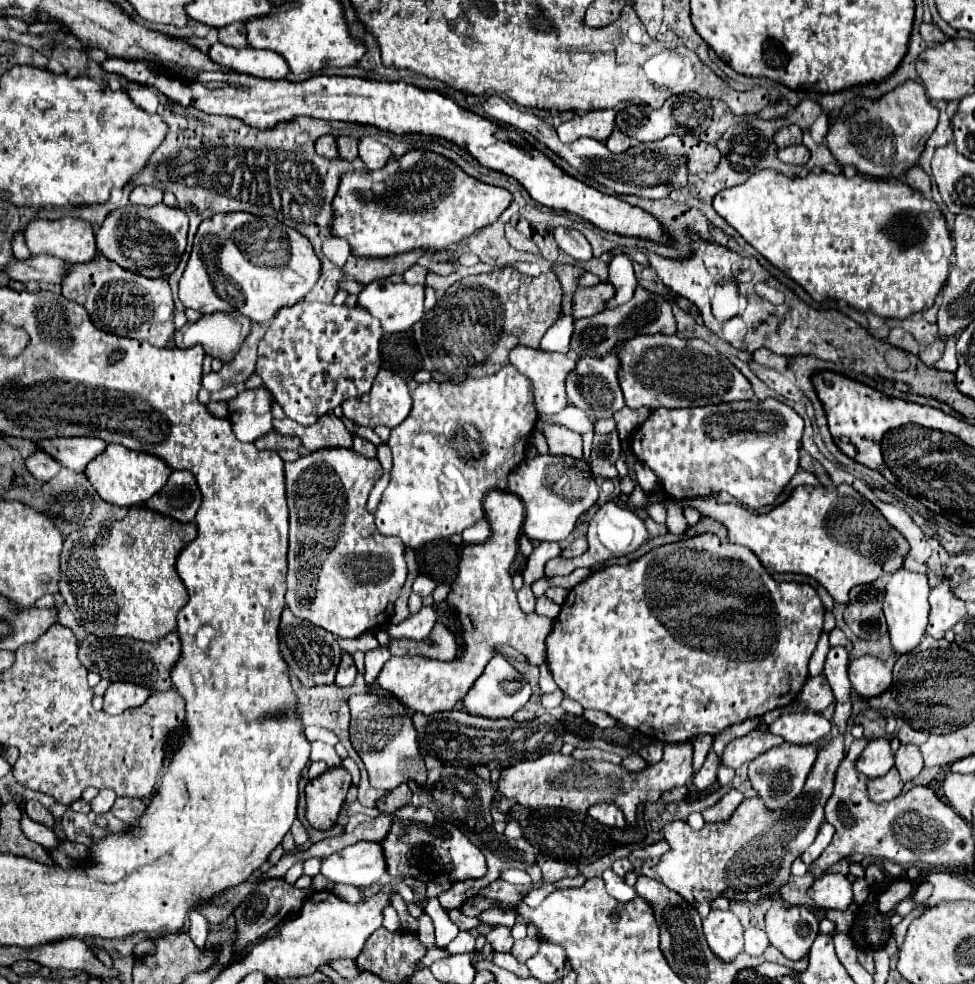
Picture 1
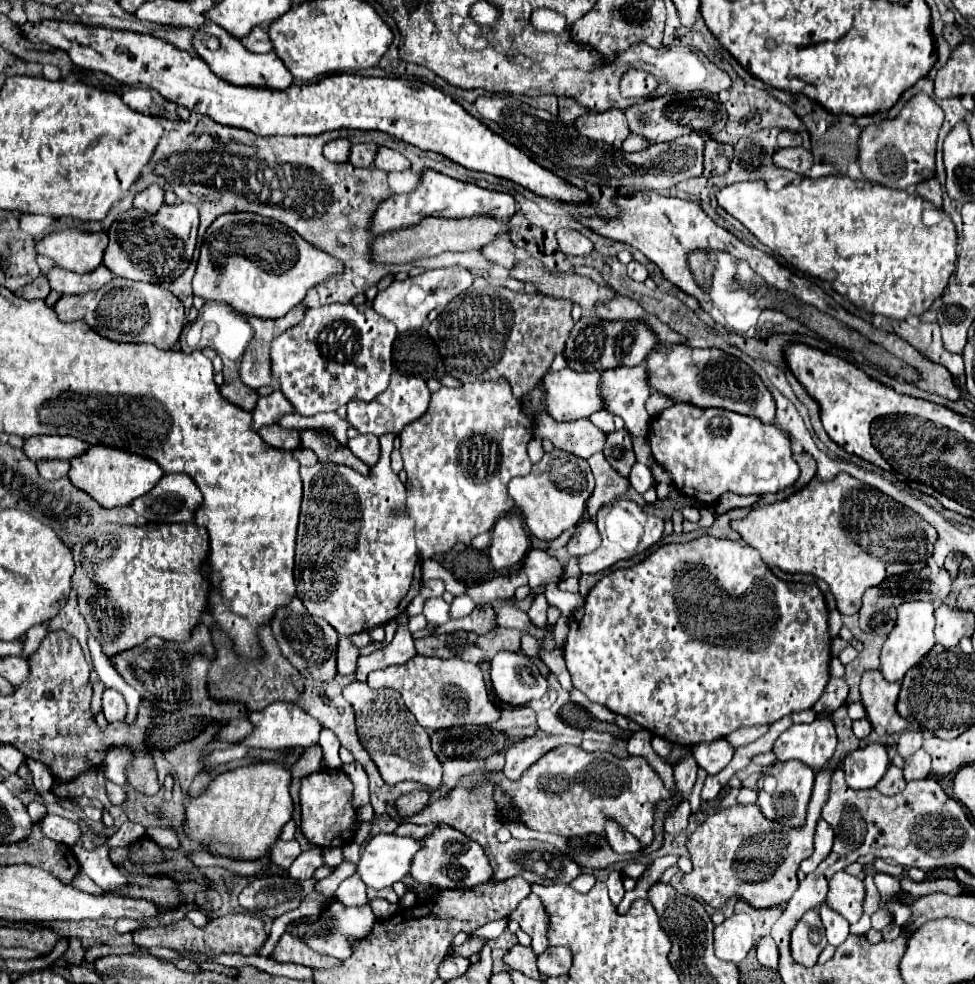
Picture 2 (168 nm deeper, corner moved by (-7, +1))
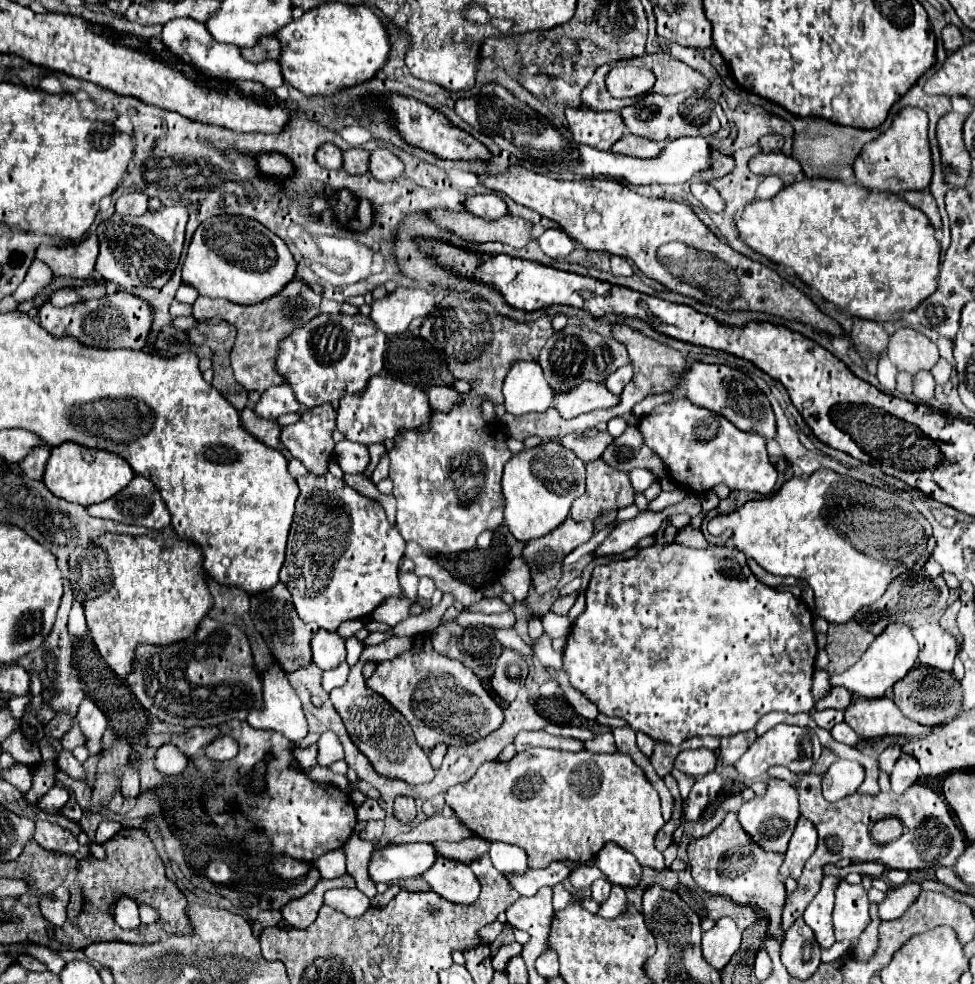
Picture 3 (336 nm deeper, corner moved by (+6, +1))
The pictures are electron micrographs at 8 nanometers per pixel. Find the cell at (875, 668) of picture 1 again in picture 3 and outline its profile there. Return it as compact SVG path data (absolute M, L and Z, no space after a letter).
M853 698L853 704L845 712L845 722L863 740L881 736L920 735L929 730L929 726L905 718L887 698L877 698L875 702L867 702L867 698Z

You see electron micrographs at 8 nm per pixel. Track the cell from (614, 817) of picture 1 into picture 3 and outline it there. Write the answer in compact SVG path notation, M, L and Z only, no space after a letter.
M615 844L603 846L603 850L595 856L595 866L607 876L611 884L635 888L641 880L641 866L635 856Z

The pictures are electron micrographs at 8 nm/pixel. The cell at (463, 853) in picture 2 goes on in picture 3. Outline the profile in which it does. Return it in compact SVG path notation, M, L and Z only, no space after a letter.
M437 858L435 866L423 874L423 880L445 900L455 904L473 904L479 896L479 880L469 866L453 860Z

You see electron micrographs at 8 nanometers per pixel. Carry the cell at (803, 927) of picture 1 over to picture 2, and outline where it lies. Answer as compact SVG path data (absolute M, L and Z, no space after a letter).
M814 910L806 912L796 922L790 934L790 948L792 948L794 960L802 966L814 966L826 944L828 942L824 938L824 926L822 926L820 914Z

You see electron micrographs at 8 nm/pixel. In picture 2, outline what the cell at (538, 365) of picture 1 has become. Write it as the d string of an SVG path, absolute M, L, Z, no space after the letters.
M562 368L560 372L546 372L546 376L542 378L540 386L544 390L542 394L542 404L546 408L546 412L558 420L558 422L572 422L578 418L588 418L588 414L602 410L602 402L598 396L598 380L600 374L594 372L576 372L572 368Z

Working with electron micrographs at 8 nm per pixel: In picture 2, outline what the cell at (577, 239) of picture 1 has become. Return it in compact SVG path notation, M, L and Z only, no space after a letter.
M560 228L556 232L560 250L568 256L588 256L594 250L594 244L574 228Z

